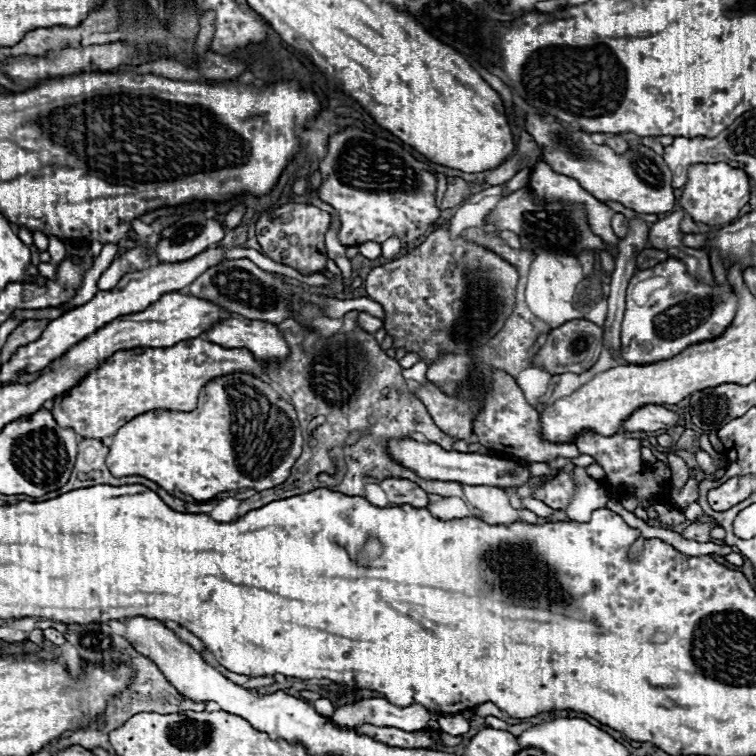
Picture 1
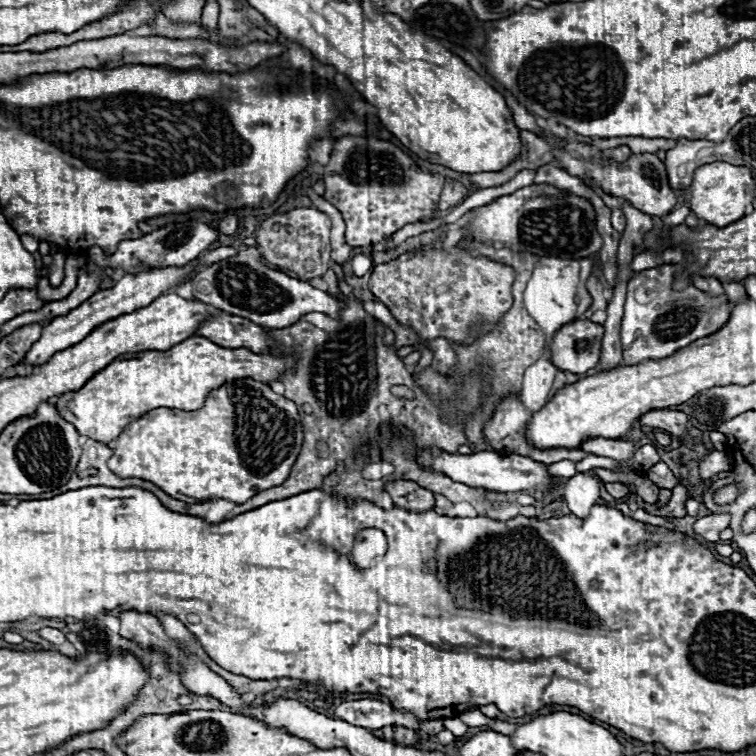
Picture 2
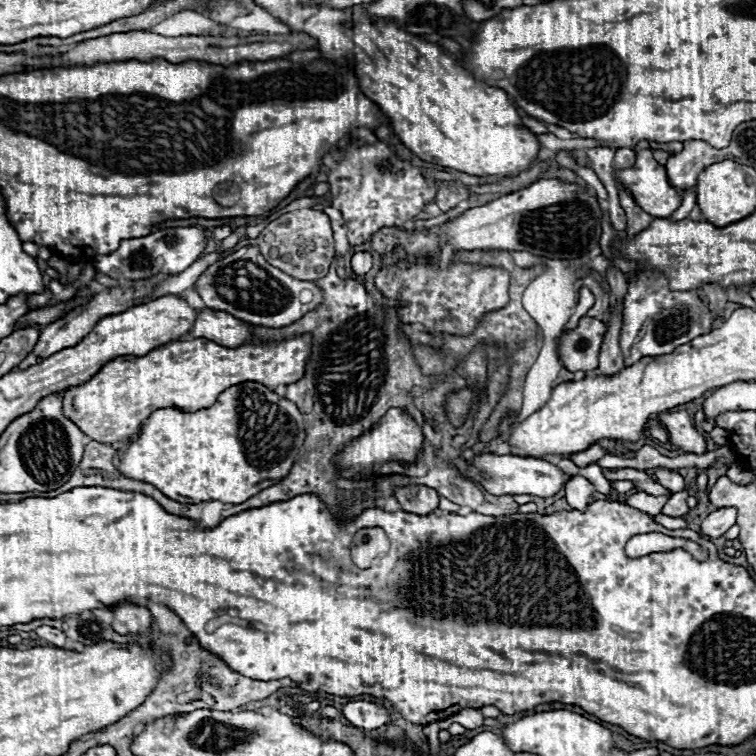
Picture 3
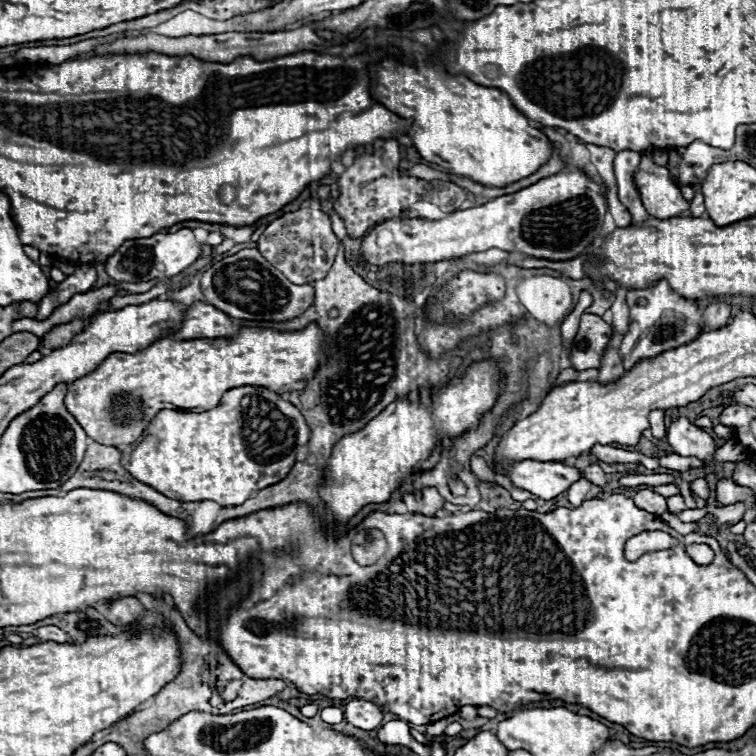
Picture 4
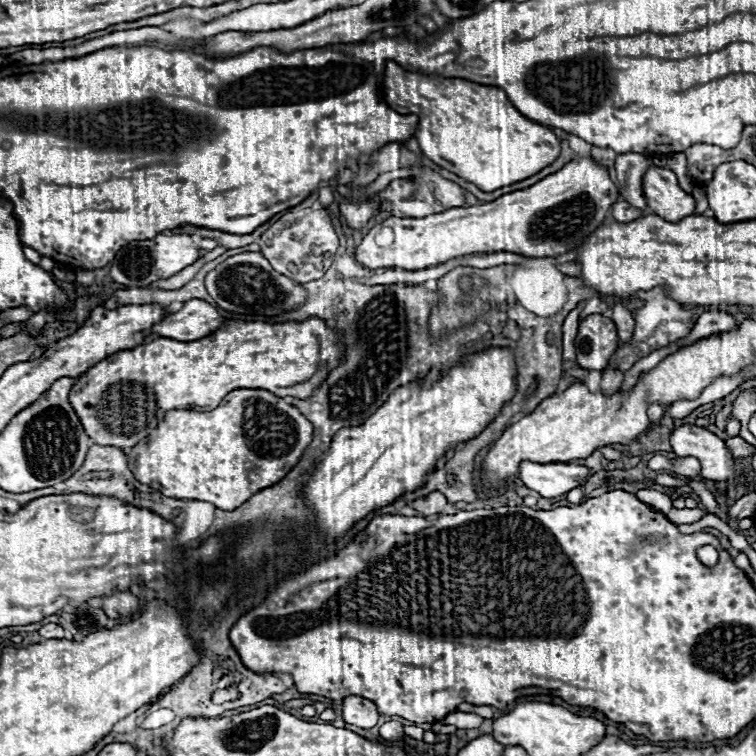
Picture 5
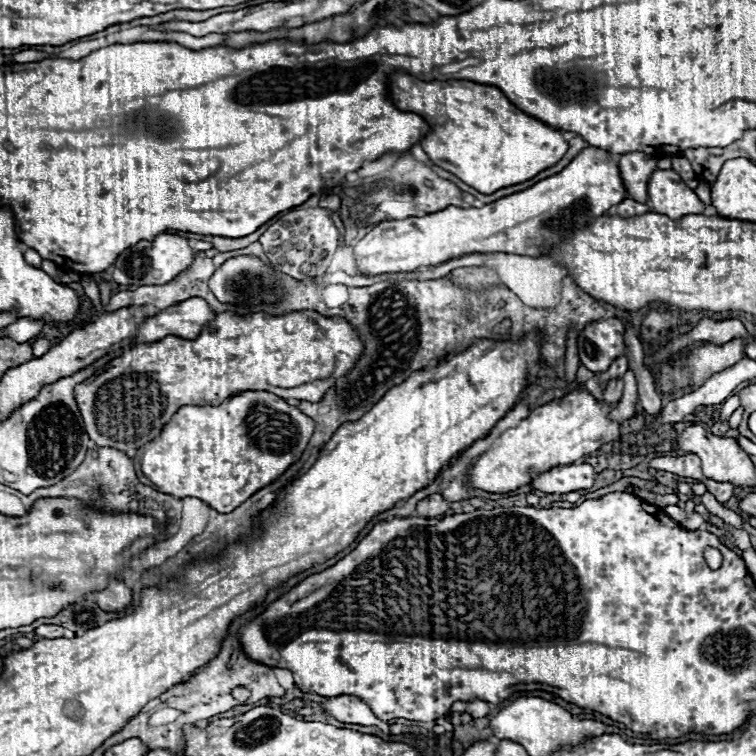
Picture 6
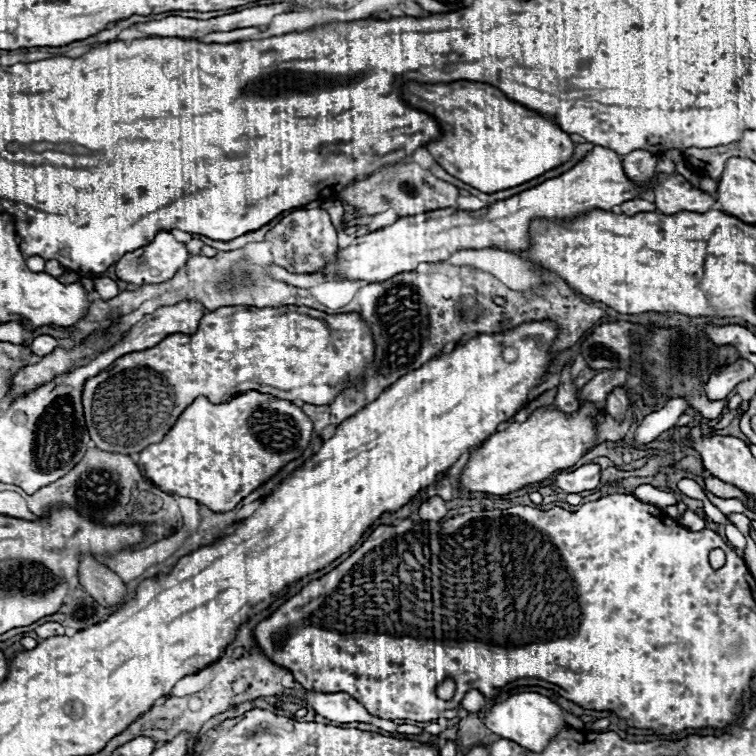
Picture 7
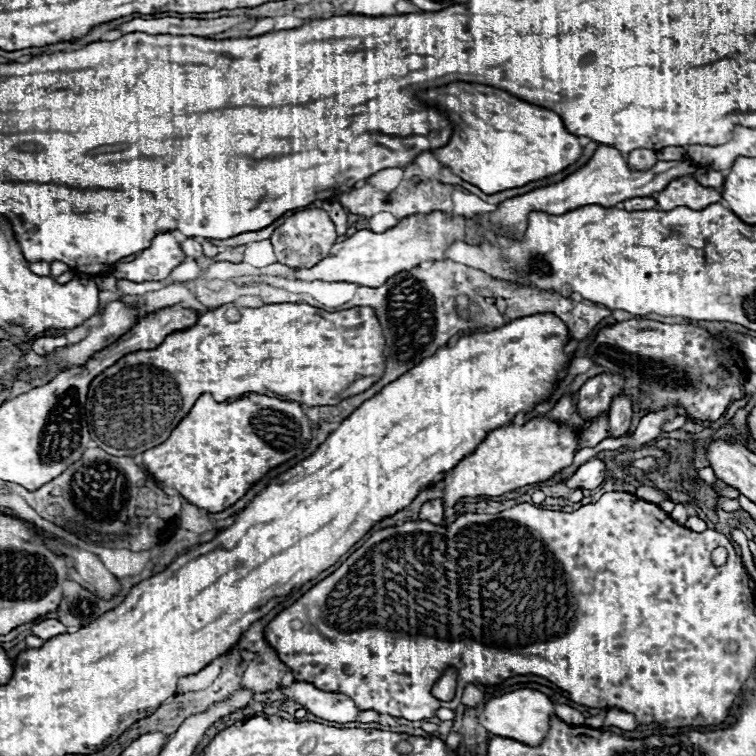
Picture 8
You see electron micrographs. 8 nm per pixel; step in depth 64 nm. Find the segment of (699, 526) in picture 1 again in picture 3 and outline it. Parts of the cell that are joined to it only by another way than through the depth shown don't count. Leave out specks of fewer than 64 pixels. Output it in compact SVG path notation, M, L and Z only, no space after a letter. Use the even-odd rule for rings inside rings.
M718 508L702 522L702 532L710 538L722 536L730 526L736 524L736 508Z

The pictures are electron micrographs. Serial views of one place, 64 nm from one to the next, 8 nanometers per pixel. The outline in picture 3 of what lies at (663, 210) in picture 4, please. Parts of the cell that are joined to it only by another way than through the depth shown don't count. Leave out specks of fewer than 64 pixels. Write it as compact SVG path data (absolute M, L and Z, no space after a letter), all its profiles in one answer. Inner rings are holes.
M640 150L636 164L620 170L616 180L620 180L638 206L654 218L670 218L682 204L680 194L666 176L666 168L654 160L652 150Z

